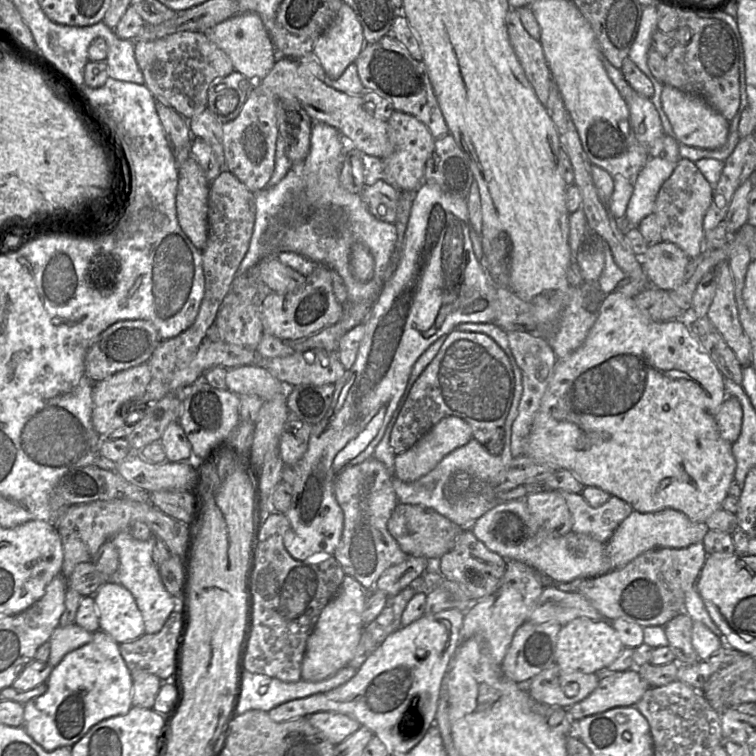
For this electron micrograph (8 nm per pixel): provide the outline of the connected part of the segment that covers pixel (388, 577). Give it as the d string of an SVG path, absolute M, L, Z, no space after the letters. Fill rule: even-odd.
M408 556L382 573L374 584L374 591L384 591L388 597L398 594L426 571L428 562L424 557Z

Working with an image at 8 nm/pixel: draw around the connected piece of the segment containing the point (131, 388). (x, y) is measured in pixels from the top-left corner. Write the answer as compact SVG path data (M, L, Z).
M146 363L117 372L93 384L92 424L101 436L109 436L115 429L124 426L120 417L121 407L128 401L141 398L151 381Z

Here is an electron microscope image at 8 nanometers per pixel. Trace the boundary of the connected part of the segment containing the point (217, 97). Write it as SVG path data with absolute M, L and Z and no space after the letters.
M240 72L216 78L208 89L207 109L222 124L234 120L240 113L251 90L251 81Z

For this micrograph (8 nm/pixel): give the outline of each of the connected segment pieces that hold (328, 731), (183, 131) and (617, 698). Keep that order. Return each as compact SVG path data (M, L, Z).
M316 712L308 717L310 723L335 746L361 727L353 717L335 712Z
M159 100L155 101L155 108L171 153L179 165L191 155L193 135L188 123L175 109Z
M637 668L614 672L599 680L596 689L567 712L573 721L605 712L615 707L634 706L649 689Z

